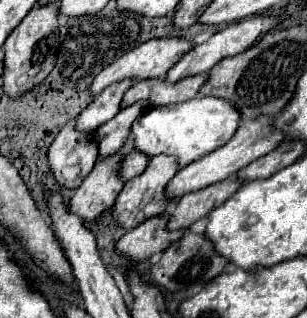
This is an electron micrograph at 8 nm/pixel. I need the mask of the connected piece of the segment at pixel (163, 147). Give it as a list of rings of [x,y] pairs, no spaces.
[[[193,98],[173,108],[151,108],[141,118],[137,118],[131,126],[133,134],[133,148],[145,152],[149,158],[167,154],[175,156],[179,168],[203,158],[205,154],[221,148],[237,130],[239,126],[239,112],[233,104],[221,98]]]

